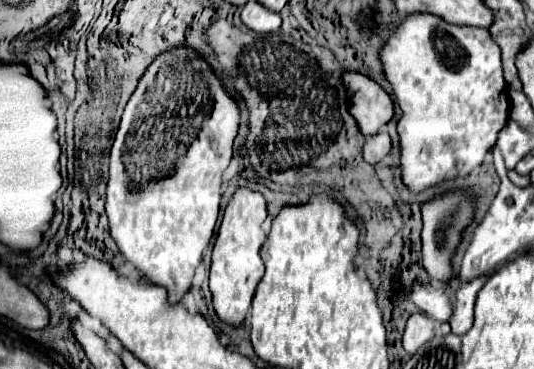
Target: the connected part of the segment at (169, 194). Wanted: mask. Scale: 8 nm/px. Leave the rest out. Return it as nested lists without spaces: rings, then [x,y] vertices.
[[[174,49],[168,53],[162,53],[160,57],[154,59],[154,63],[148,67],[148,71],[142,75],[134,95],[130,97],[120,127],[116,131],[116,139],[110,151],[110,179],[108,179],[108,189],[106,189],[106,215],[108,215],[108,225],[110,225],[110,235],[118,245],[120,255],[124,257],[124,261],[128,261],[130,265],[134,265],[134,269],[138,269],[152,285],[162,285],[168,291],[168,303],[178,303],[184,299],[186,291],[192,285],[194,273],[202,261],[202,253],[208,247],[212,233],[214,233],[214,225],[218,219],[218,211],[220,211],[220,185],[222,185],[222,173],[228,167],[230,159],[232,159],[232,141],[236,137],[238,131],[238,105],[232,97],[226,95],[226,91],[222,89],[222,83],[218,81],[218,77],[212,73],[212,69],[194,53],[188,49]]]

